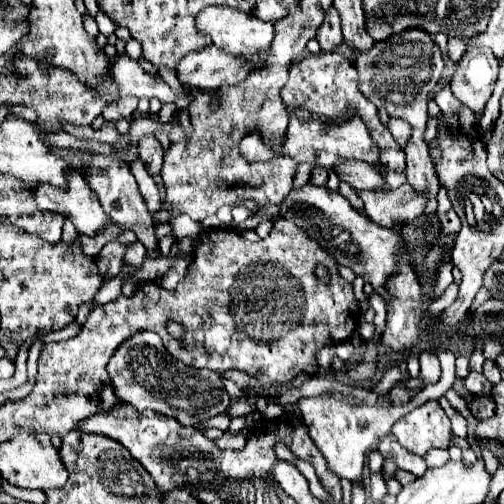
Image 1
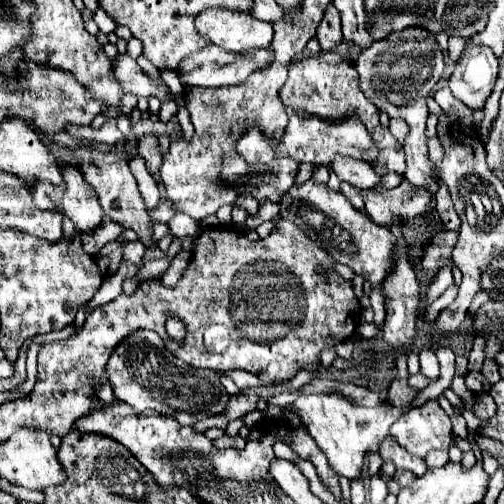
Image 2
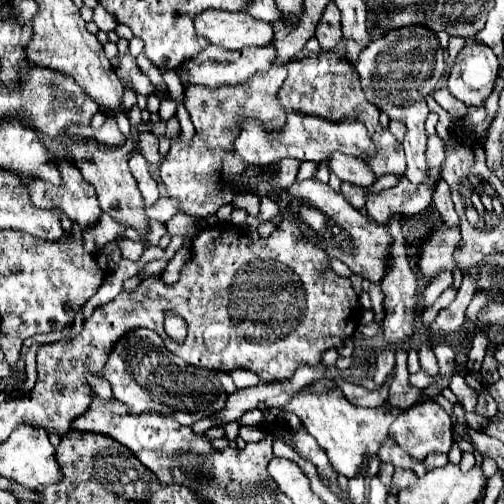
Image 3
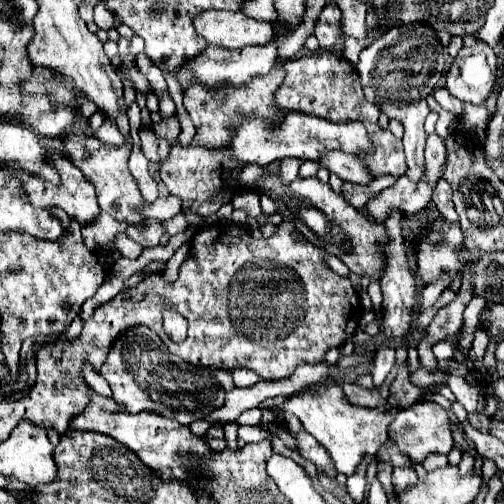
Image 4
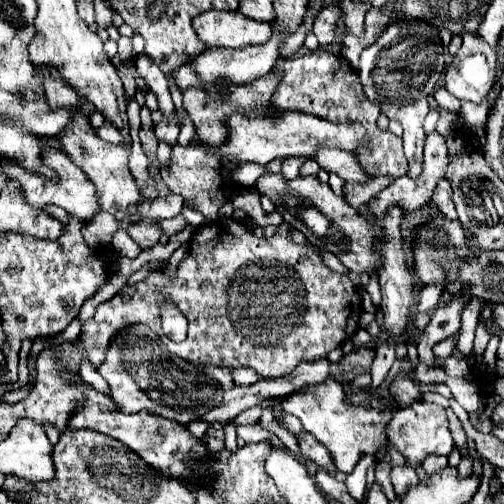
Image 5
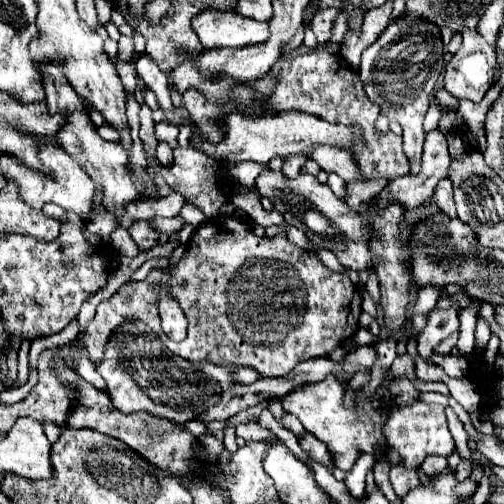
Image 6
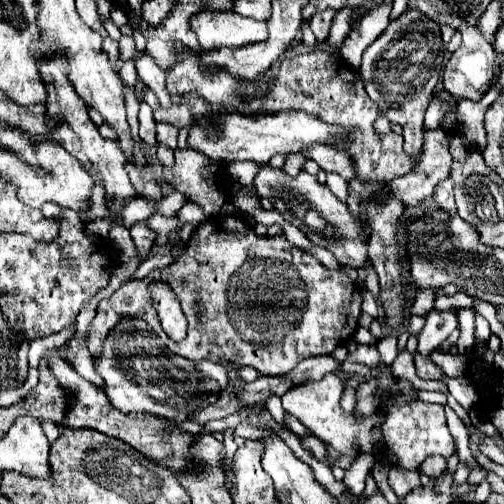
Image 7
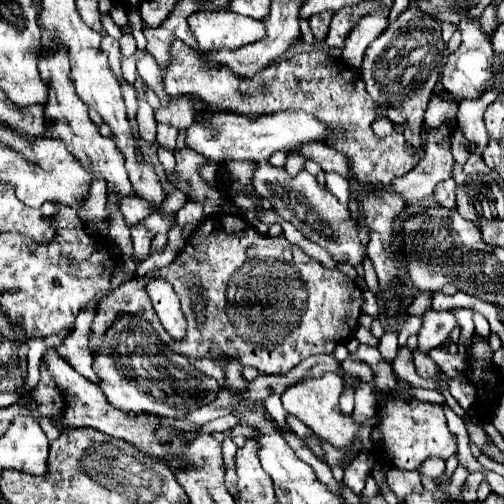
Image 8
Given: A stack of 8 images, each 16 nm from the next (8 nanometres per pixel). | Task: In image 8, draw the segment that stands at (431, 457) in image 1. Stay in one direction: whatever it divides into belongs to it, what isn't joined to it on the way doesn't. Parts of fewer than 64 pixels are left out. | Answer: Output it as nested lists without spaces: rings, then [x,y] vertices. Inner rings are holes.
[[[428,458],[420,468],[418,468],[420,476],[424,478],[432,478],[436,480],[442,472],[444,472],[444,460],[442,458]]]

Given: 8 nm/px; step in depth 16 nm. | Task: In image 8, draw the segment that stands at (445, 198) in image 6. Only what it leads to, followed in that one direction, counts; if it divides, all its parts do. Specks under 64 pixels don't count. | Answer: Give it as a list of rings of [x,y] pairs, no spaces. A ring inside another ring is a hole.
[[[446,180],[446,182],[440,182],[436,186],[436,192],[434,192],[434,198],[440,206],[446,206],[446,208],[452,208],[454,210],[454,202],[456,202],[456,184],[454,180]]]

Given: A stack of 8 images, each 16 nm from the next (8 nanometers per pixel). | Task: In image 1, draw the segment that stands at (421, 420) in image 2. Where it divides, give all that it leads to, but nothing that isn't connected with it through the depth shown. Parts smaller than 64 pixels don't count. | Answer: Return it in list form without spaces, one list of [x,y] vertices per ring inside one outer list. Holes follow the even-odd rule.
[[[429,400],[424,406],[402,416],[392,426],[392,434],[408,452],[426,456],[432,448],[446,450],[450,446],[450,418],[437,400]]]

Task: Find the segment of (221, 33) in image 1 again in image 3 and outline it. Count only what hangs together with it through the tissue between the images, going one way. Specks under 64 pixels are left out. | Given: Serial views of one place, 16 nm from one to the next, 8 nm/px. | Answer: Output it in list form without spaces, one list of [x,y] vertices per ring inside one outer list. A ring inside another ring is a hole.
[[[204,10],[194,18],[196,32],[210,44],[226,50],[242,50],[246,46],[264,46],[274,38],[270,22],[254,20],[244,12]]]

